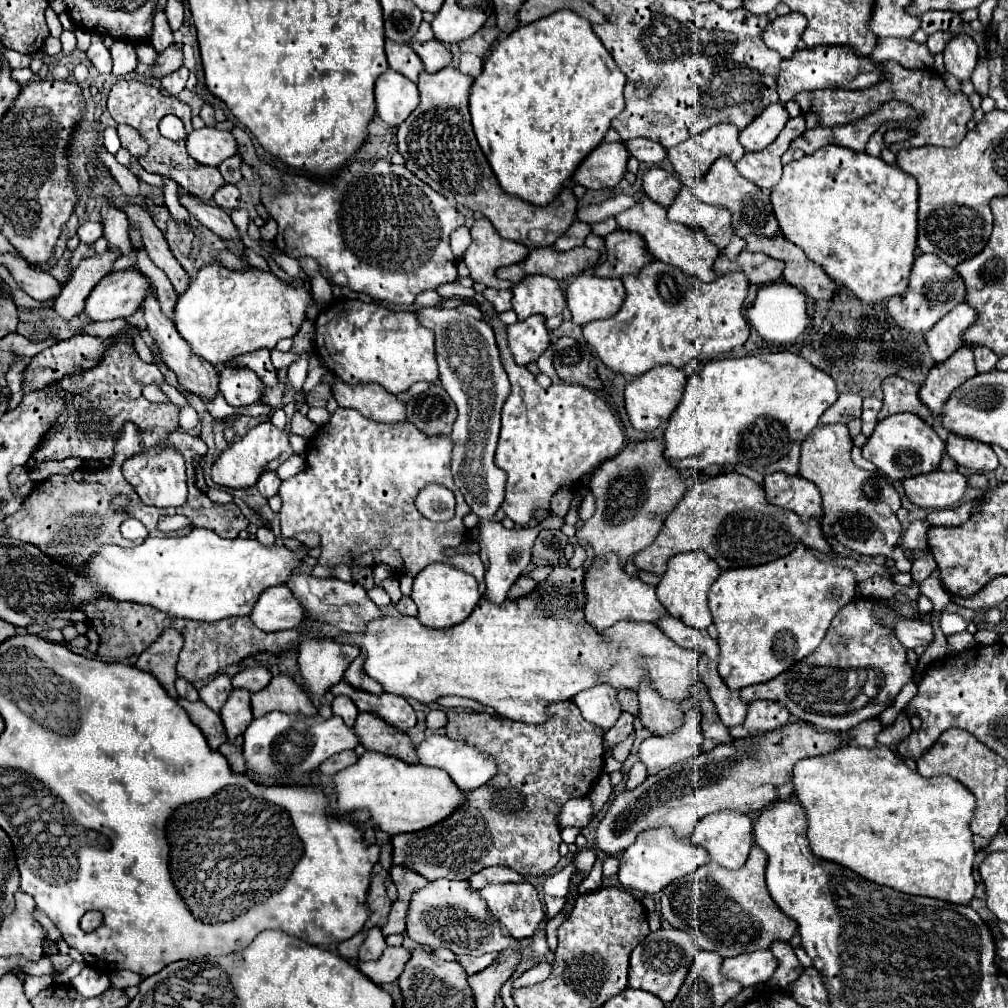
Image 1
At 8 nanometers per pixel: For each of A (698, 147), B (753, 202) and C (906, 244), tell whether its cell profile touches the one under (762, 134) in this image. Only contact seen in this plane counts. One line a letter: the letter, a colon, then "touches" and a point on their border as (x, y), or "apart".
A: touches (740, 142)
B: apart
C: apart

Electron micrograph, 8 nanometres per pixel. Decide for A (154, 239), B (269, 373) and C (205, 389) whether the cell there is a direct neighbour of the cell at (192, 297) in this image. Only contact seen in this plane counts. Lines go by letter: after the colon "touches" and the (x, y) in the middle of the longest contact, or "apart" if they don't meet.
A: touches (186, 288)
B: touches (250, 352)
C: touches (191, 348)

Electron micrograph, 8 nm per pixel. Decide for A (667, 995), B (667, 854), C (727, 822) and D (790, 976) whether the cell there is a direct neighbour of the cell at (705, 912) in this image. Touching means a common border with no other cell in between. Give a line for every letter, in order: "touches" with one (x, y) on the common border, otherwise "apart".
A: touches (685, 932)
B: touches (686, 874)
C: touches (730, 868)
D: touches (776, 940)

